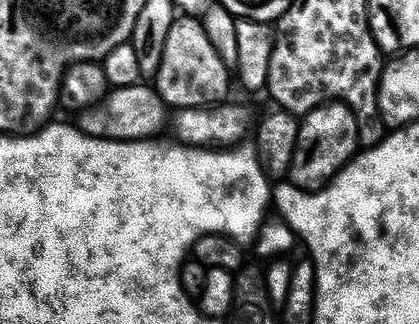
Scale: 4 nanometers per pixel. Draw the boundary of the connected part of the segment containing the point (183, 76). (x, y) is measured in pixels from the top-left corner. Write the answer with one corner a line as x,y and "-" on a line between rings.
177,18
170,26
166,50
162,50
160,69
154,77
154,87
169,109
214,108
229,99
228,78
230,71
214,48
203,23
196,18

